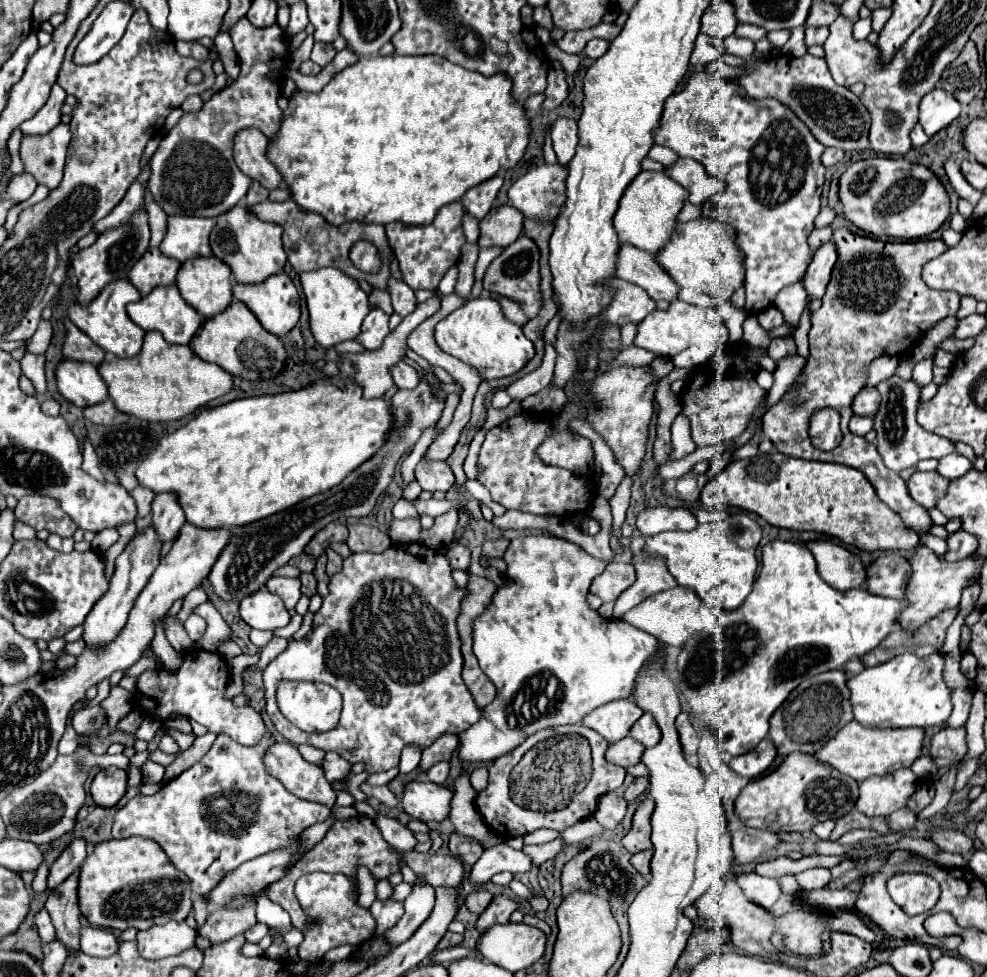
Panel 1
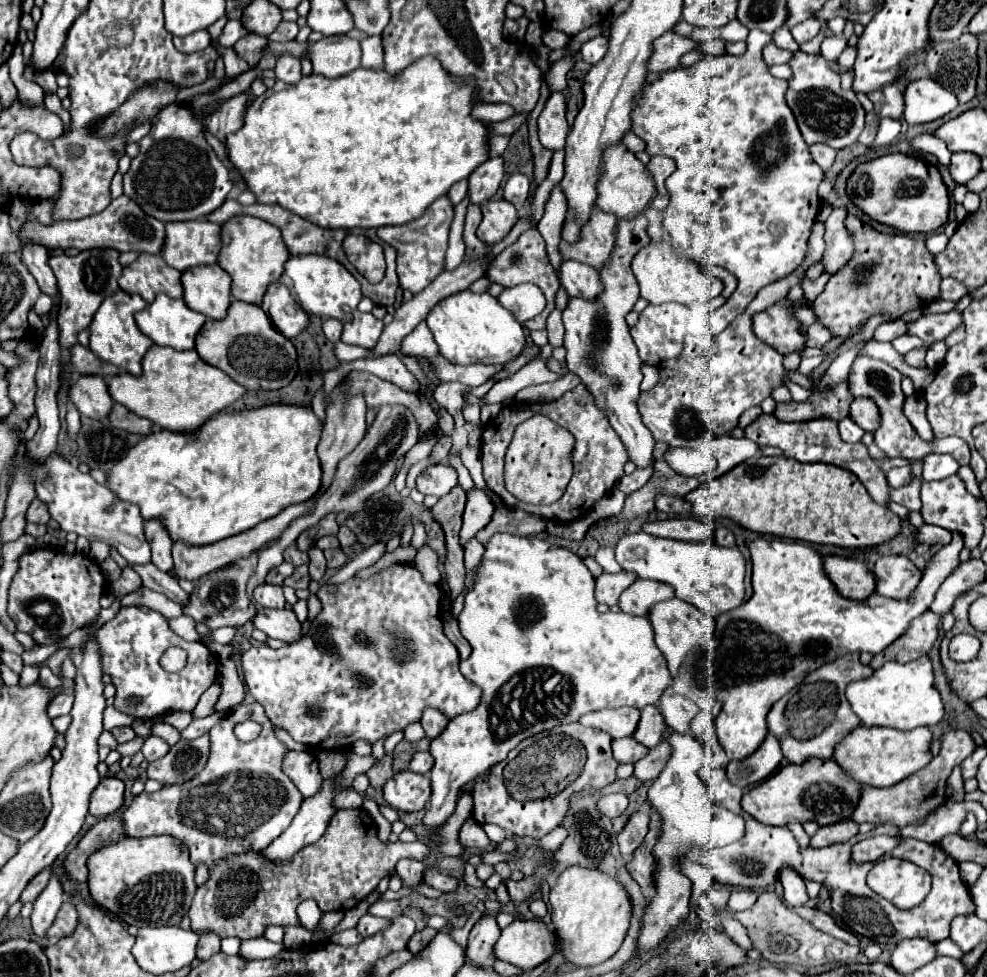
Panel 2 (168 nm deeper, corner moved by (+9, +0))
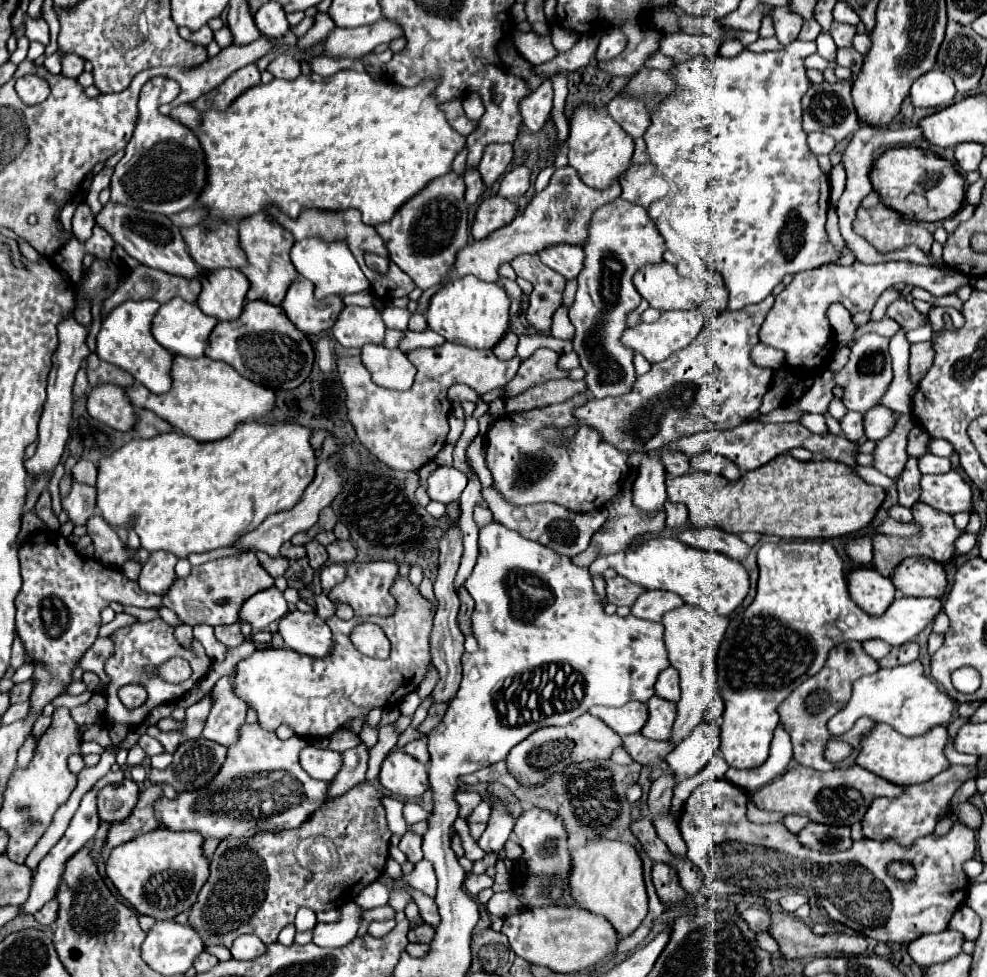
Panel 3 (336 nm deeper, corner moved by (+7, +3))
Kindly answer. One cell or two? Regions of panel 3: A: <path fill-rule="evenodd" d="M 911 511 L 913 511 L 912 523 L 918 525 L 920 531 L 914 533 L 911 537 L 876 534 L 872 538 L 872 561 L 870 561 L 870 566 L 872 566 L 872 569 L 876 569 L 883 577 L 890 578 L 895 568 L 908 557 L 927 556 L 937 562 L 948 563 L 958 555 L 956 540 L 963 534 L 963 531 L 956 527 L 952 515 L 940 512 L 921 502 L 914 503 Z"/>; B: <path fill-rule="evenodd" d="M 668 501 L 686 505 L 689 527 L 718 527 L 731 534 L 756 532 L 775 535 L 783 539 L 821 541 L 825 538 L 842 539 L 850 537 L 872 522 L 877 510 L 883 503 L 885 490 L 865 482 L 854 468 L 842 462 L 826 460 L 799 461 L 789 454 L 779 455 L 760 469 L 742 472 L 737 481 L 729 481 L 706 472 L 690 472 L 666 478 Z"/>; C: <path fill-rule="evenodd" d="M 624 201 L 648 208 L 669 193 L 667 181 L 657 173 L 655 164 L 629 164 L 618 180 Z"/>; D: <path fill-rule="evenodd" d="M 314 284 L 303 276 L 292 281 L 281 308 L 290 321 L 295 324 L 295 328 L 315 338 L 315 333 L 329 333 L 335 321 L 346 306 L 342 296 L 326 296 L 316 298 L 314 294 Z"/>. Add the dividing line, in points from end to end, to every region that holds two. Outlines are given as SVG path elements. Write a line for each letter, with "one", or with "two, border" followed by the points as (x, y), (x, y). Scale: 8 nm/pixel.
A: one
B: one
C: one
D: one

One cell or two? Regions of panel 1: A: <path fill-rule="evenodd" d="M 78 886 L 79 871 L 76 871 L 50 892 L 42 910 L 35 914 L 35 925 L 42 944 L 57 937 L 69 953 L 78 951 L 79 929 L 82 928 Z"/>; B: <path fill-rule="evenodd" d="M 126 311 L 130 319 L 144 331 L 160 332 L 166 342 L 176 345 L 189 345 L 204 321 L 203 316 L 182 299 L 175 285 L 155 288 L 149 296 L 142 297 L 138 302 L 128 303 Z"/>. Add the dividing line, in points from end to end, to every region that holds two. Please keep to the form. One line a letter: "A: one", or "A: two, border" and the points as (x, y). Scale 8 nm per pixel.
A: two, border (45, 906), (51, 921), (56, 936)
B: one

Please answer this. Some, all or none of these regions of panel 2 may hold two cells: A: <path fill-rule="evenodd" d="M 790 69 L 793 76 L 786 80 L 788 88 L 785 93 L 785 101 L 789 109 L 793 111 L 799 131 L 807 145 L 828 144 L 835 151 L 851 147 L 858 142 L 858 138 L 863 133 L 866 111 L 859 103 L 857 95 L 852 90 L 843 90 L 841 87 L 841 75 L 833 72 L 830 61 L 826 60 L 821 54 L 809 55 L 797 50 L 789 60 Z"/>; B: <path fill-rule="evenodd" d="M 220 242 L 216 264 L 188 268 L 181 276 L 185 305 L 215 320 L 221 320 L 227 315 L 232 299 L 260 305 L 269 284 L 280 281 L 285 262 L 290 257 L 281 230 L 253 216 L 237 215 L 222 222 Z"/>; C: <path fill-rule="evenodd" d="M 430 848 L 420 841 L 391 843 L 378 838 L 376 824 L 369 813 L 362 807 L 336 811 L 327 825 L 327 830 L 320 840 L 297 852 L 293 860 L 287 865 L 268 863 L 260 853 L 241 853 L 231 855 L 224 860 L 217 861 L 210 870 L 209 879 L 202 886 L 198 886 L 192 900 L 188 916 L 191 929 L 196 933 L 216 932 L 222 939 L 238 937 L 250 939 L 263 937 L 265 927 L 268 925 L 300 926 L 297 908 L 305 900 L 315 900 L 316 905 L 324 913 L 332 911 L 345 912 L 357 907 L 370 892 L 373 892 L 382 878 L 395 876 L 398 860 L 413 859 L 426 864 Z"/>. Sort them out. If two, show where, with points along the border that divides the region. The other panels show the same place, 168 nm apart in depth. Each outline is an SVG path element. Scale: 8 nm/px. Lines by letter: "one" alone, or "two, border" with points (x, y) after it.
A: one
B: two, border (218, 263), (230, 278), (229, 295), (232, 298)
C: one

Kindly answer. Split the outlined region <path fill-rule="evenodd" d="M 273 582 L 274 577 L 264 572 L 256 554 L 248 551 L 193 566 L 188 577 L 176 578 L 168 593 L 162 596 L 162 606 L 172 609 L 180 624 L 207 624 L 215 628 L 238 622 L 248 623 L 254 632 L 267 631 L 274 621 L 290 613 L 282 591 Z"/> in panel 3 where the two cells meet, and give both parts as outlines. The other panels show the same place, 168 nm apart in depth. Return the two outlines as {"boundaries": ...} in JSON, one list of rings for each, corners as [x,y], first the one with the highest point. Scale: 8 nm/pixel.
{"boundaries":[[[[248,551],[240,555],[212,560],[203,565],[193,566],[186,578],[176,578],[168,593],[162,596],[162,606],[177,614],[180,624],[230,625],[238,622],[239,610],[255,593],[271,588],[274,577],[264,572],[256,554]]],[[[276,586],[255,593],[239,610],[238,624],[245,623],[253,627],[254,632],[267,631],[274,621],[288,615],[288,602],[282,591]]]]}

